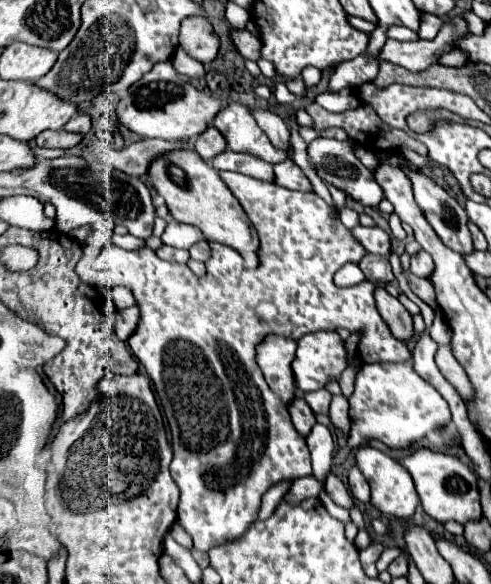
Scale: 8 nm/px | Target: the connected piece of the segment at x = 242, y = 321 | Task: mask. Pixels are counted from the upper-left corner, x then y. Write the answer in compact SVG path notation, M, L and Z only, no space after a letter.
M221 172L221 180L239 200L245 214L249 214L249 220L259 234L257 268L245 268L241 254L217 242L209 242L211 258L205 262L205 276L195 276L187 264L161 260L155 250L147 246L127 252L109 242L95 260L95 268L107 274L103 284L131 288L141 310L141 324L127 342L155 384L169 422L173 440L171 476L181 490L177 524L185 528L193 546L202 552L241 536L245 528L253 524L261 496L271 486L313 474L305 438L295 430L295 426L291 426L287 406L267 386L263 372L255 362L255 346L265 334L292 337L297 341L311 332L345 328L351 334L359 334L359 346L369 346L369 350L359 350L363 364L407 362L407 358L413 358L411 350L393 338L379 316L373 298L373 284L359 284L353 288L337 288L333 284L333 274L347 262L361 262L367 250L359 246L351 230L343 226L341 218L333 216L333 208L323 198L315 192L287 190L273 182L255 180L237 172Z

